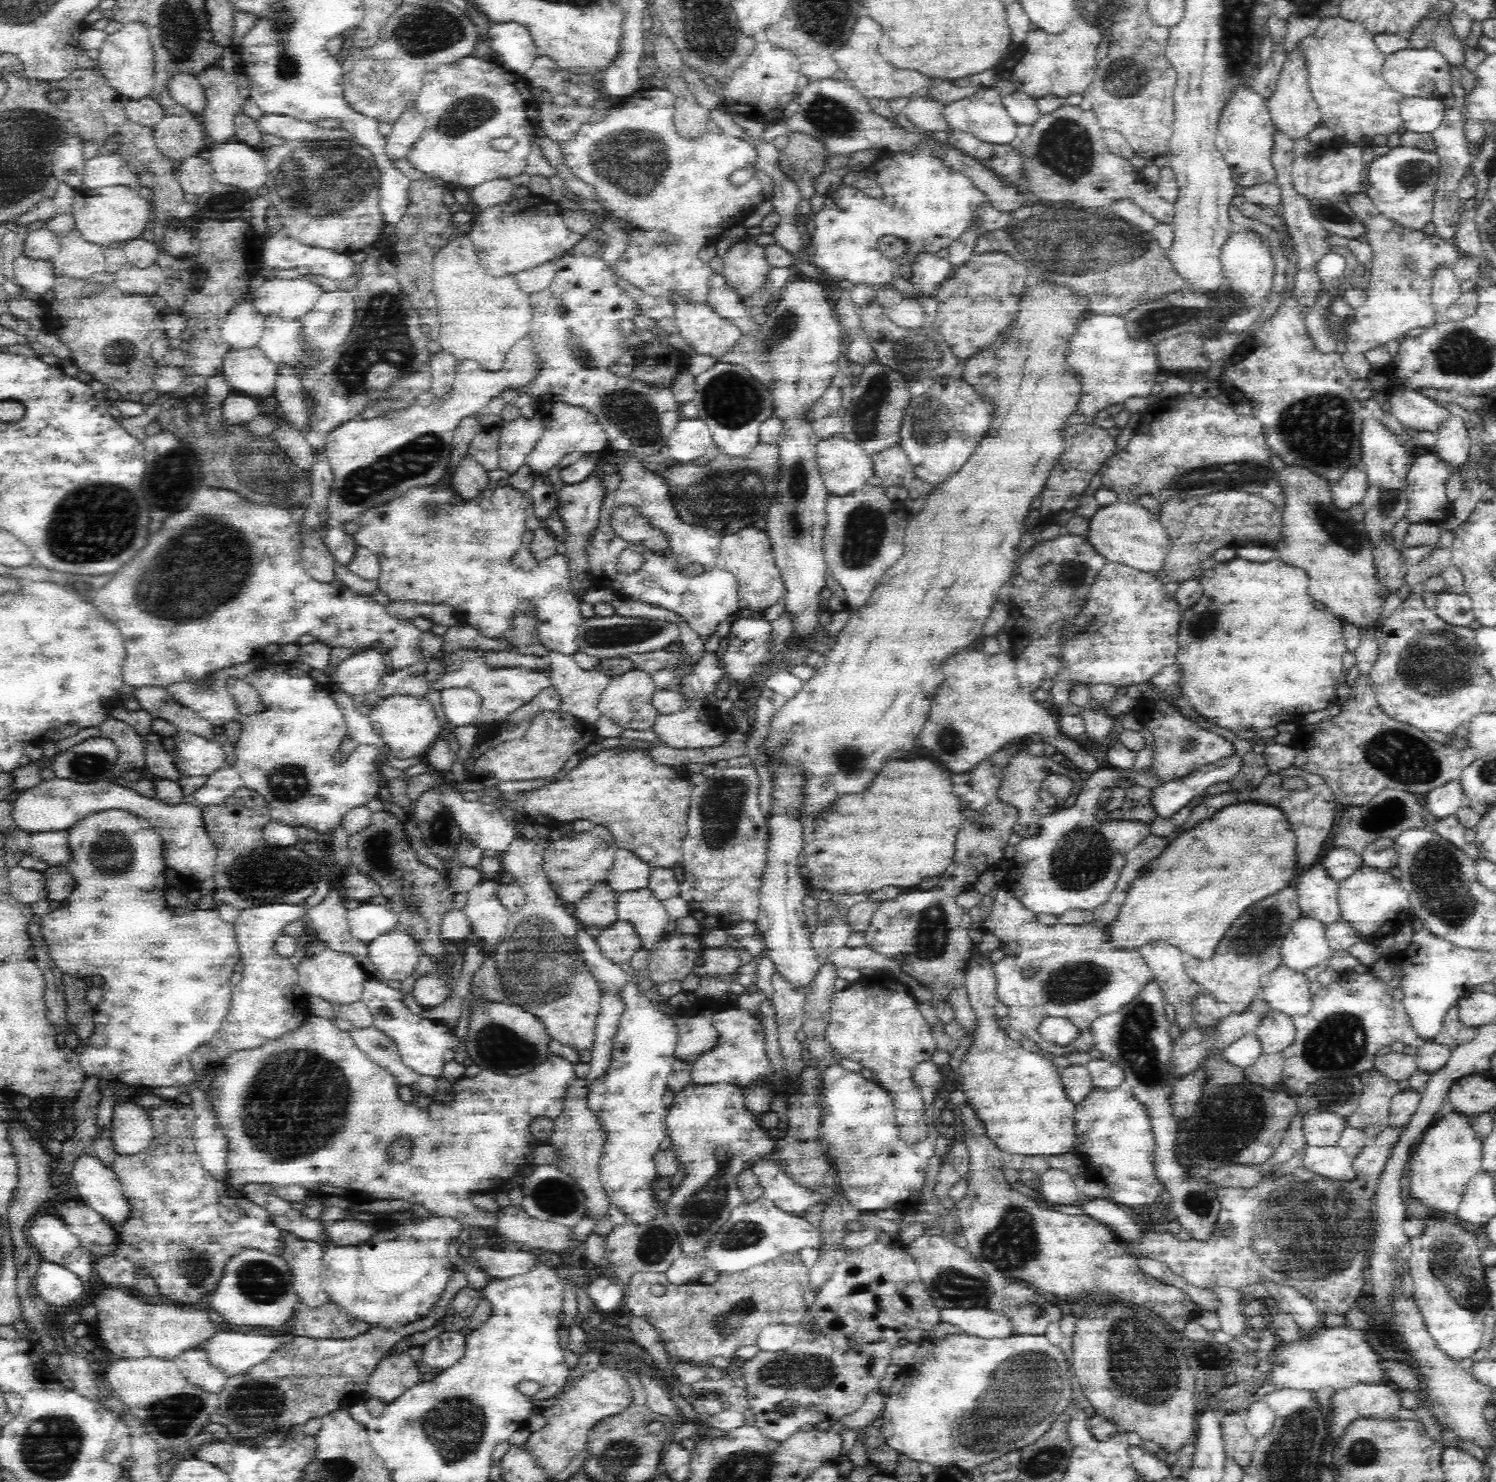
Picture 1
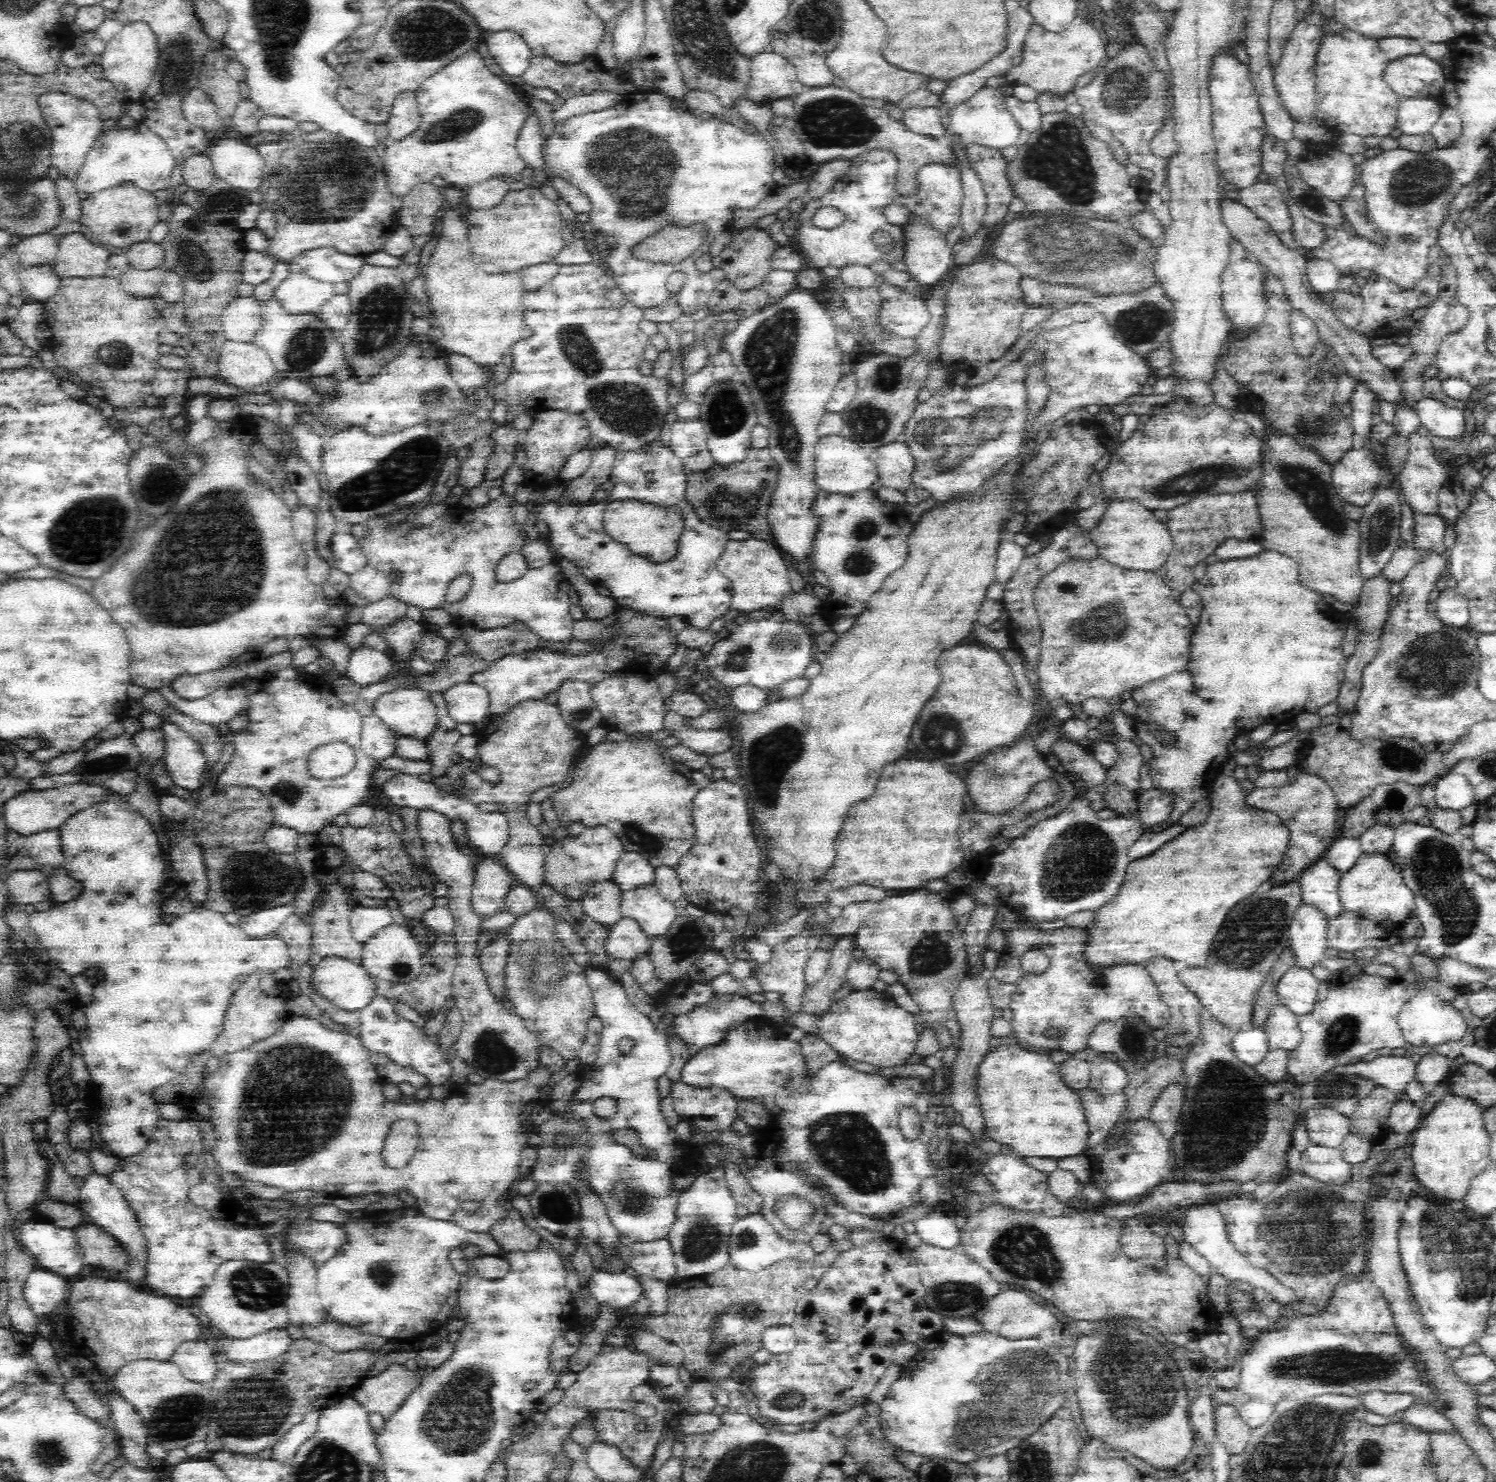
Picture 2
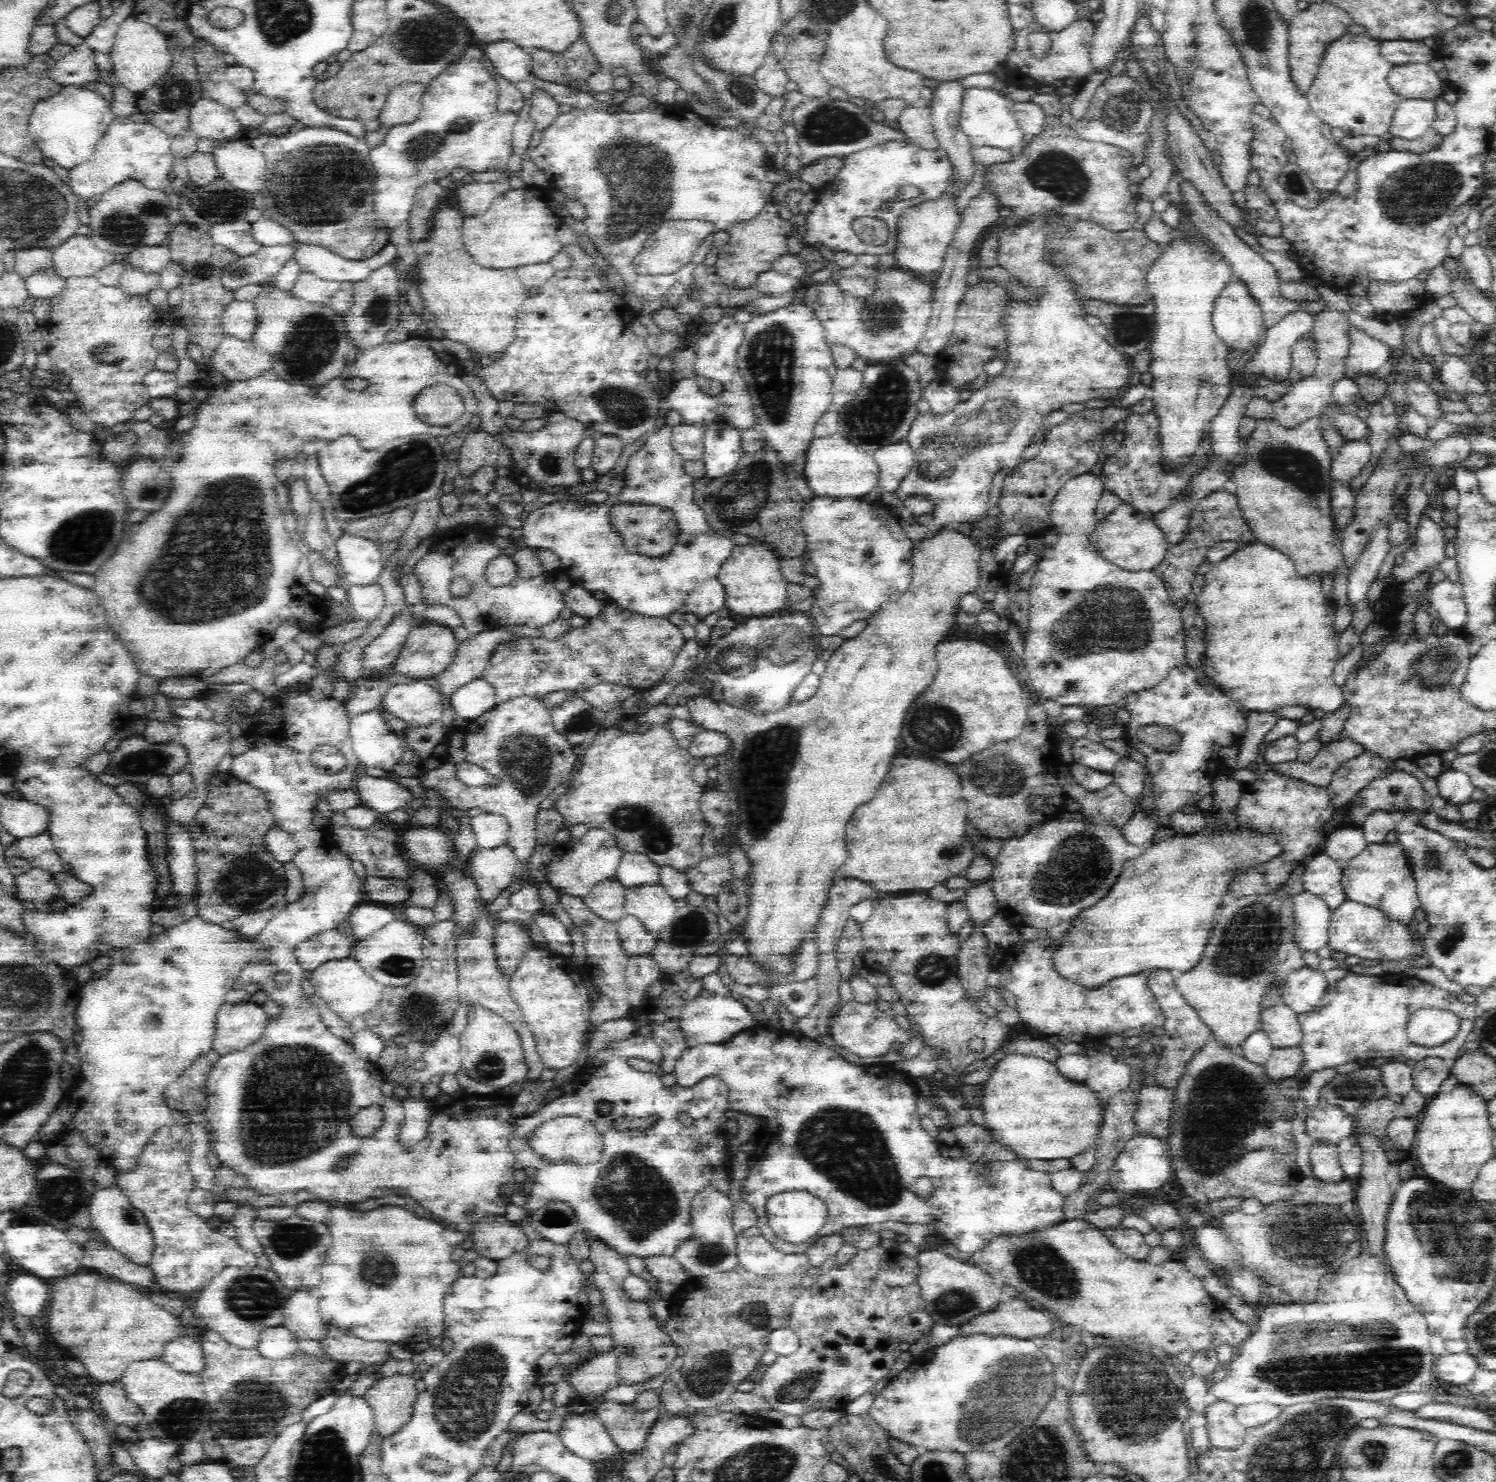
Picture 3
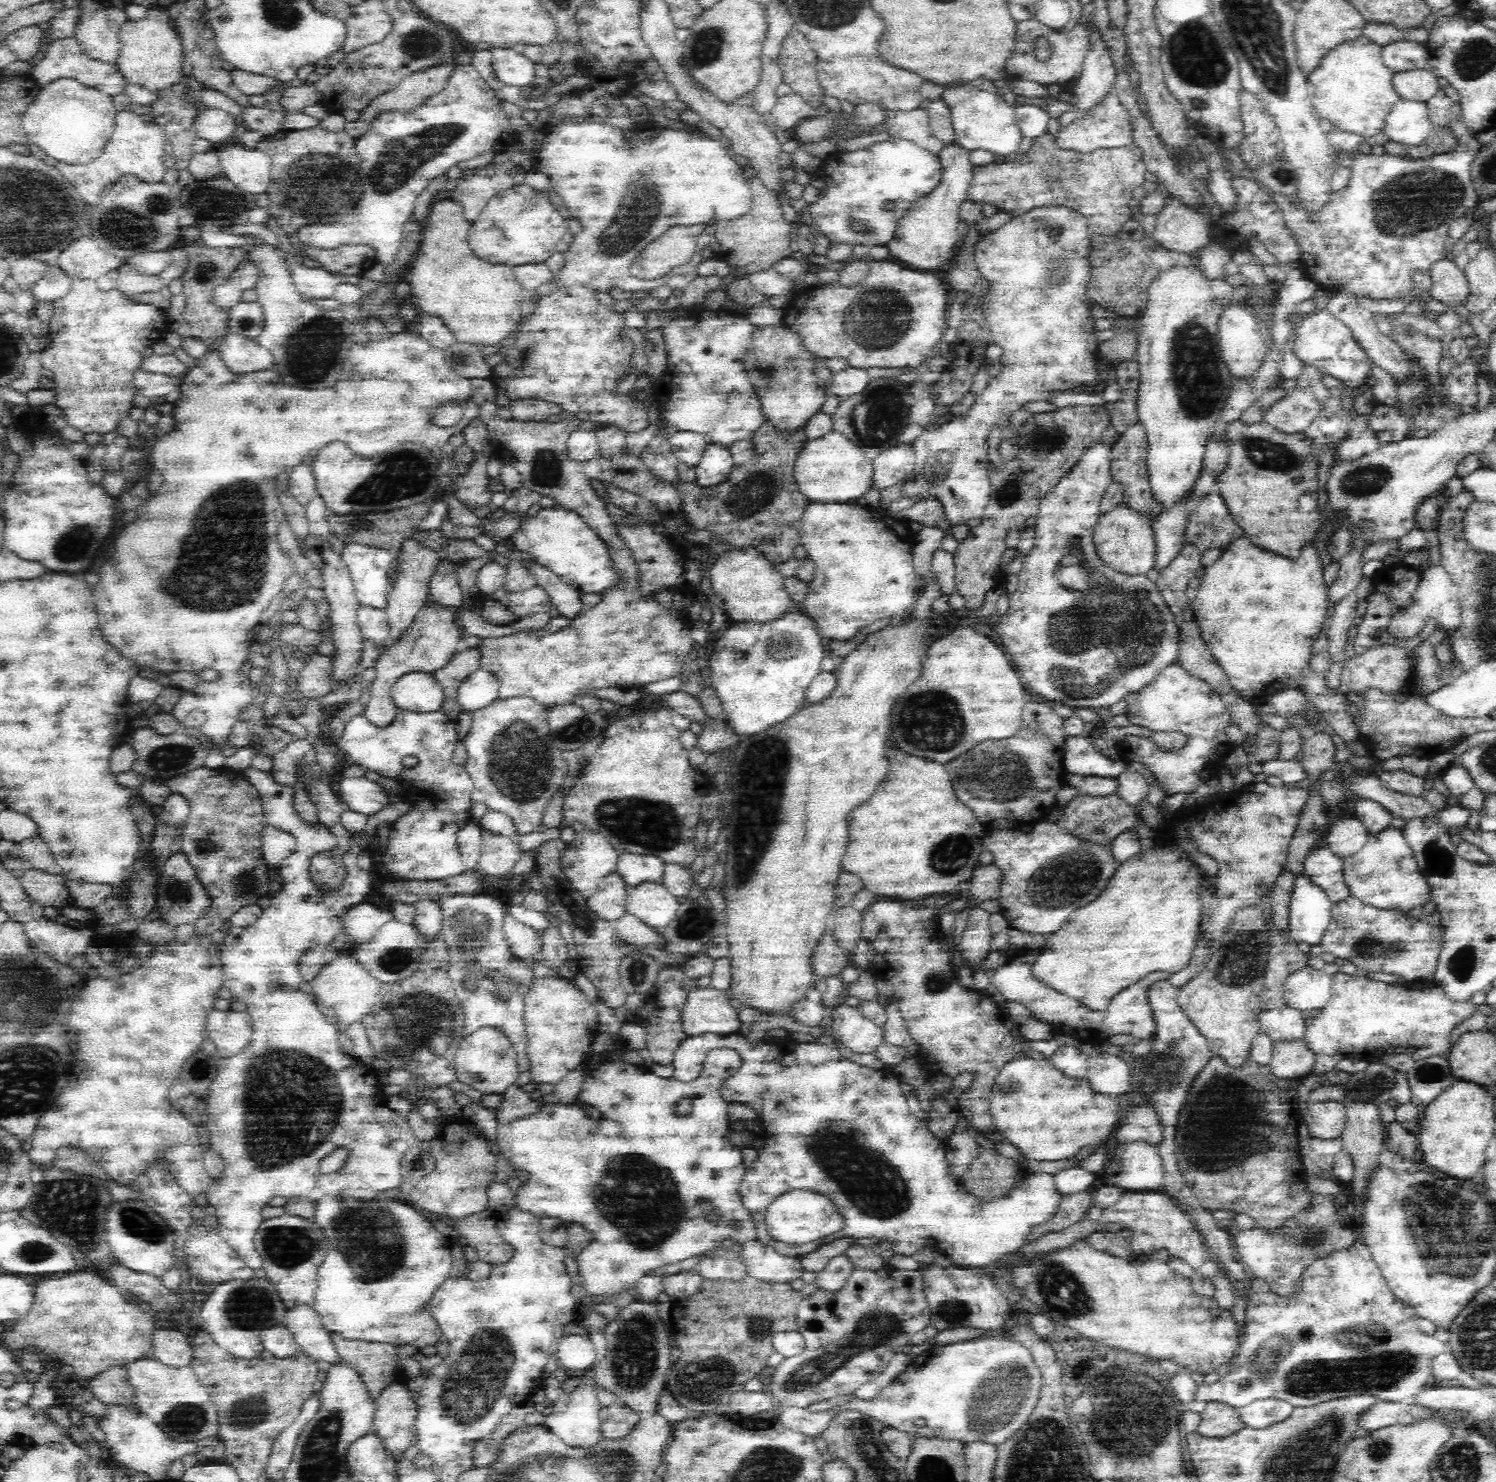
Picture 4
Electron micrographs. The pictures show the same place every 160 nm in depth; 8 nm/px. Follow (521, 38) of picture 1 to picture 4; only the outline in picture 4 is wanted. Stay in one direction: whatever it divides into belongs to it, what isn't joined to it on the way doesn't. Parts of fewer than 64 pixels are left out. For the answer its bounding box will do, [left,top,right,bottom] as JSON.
[491,48,534,86]

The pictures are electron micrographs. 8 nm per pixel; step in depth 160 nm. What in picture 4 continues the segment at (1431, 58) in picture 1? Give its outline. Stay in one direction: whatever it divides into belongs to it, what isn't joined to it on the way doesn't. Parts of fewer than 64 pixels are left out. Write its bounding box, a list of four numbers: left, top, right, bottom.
[1393,69,1442,102]

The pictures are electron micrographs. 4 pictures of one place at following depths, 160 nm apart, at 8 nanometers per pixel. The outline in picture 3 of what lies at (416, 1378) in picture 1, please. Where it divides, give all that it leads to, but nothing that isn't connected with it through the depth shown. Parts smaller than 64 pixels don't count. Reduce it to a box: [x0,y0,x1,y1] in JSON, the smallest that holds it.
[364,1374,418,1439]

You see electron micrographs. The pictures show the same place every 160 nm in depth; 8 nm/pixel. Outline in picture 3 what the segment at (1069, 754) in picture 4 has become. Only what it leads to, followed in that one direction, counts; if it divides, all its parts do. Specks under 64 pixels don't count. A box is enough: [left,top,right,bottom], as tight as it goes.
[1072,738,1119,773]

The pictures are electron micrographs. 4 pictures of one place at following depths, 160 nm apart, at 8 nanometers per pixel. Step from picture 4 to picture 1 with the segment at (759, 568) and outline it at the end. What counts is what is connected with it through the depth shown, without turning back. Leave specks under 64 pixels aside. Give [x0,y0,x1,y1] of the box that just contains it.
[718,526,784,615]

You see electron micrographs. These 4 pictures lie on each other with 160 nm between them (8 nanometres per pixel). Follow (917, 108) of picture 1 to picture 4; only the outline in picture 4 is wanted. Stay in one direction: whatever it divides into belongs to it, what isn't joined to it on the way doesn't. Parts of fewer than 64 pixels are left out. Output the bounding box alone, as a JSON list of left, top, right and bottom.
[886,108,943,155]

